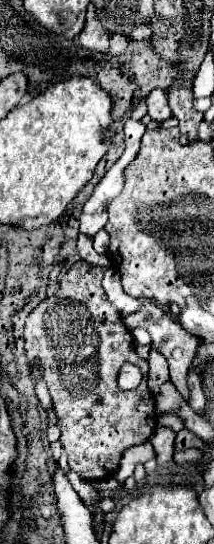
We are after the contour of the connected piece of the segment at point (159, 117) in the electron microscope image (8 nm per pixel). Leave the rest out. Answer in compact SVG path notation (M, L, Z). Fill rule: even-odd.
M154 89L150 95L148 95L148 115L154 119L154 121L166 121L172 117L172 111L170 111L170 105L168 105L168 93L162 91L162 89Z

